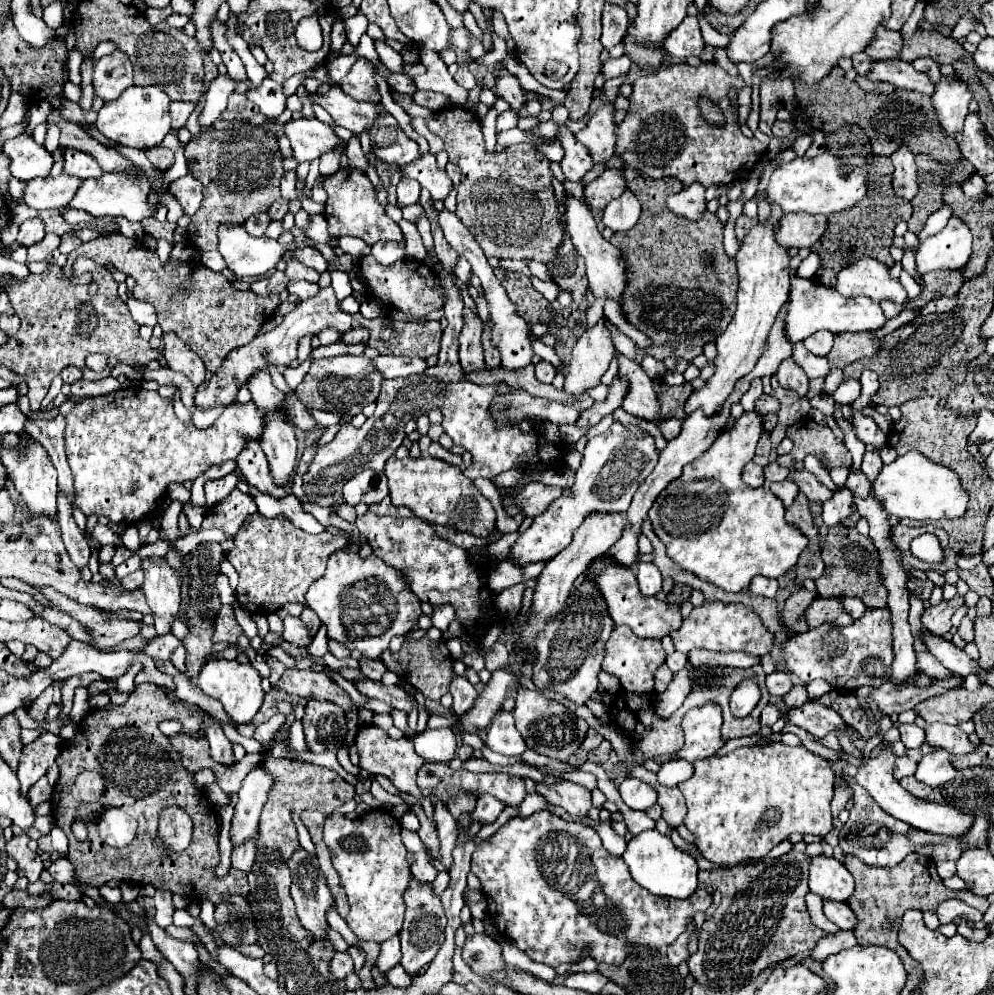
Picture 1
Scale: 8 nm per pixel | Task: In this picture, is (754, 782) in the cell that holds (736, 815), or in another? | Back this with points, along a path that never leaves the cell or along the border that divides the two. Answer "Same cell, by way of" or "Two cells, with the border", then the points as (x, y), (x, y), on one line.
Same cell, by way of (753, 801)

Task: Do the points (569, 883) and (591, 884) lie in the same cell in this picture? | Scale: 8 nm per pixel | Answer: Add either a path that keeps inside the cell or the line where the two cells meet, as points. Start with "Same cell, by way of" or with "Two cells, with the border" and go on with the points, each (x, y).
Same cell, by way of (575, 896)

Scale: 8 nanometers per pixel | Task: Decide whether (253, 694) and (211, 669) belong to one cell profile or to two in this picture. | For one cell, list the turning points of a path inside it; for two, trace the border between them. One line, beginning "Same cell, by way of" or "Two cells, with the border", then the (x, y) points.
Same cell, by way of (230, 681)

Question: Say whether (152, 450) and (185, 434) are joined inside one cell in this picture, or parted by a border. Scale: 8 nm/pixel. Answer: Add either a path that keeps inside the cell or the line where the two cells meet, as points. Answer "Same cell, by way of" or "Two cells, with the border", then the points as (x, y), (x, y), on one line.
Same cell, by way of (169, 439)

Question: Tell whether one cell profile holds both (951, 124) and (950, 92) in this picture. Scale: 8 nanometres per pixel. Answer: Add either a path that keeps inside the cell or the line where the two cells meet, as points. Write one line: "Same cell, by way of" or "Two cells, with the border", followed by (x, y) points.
Same cell, by way of (954, 108)

